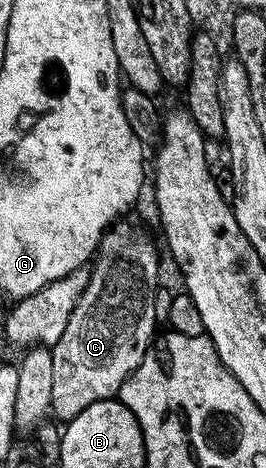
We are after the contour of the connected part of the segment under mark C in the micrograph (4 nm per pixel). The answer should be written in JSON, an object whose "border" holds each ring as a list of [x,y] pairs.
{"border":[[[119,220],[102,235],[102,241],[99,242],[96,251],[97,257],[93,259],[92,269],[90,270],[90,279],[84,288],[84,292],[80,296],[80,300],[74,305],[74,311],[70,313],[68,324],[64,328],[64,336],[60,336],[60,340],[52,348],[54,355],[52,356],[52,404],[50,409],[55,419],[69,420],[80,416],[80,412],[84,412],[84,408],[88,408],[88,404],[96,404],[105,398],[115,397],[118,389],[124,384],[124,380],[129,374],[135,370],[140,364],[140,360],[146,355],[146,350],[156,337],[156,329],[154,330],[154,321],[160,318],[160,306],[154,303],[154,293],[158,290],[158,250],[154,247],[154,242],[141,230],[138,226],[133,226],[127,220]]]}

